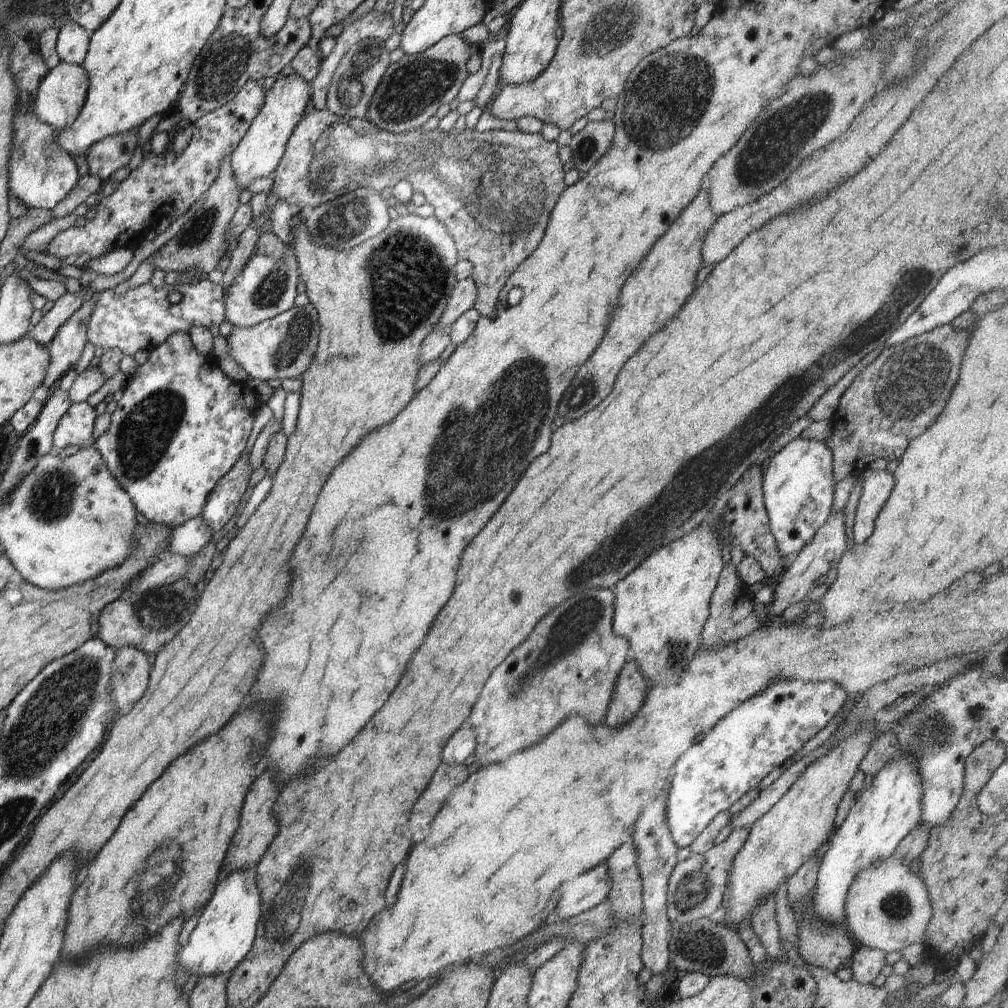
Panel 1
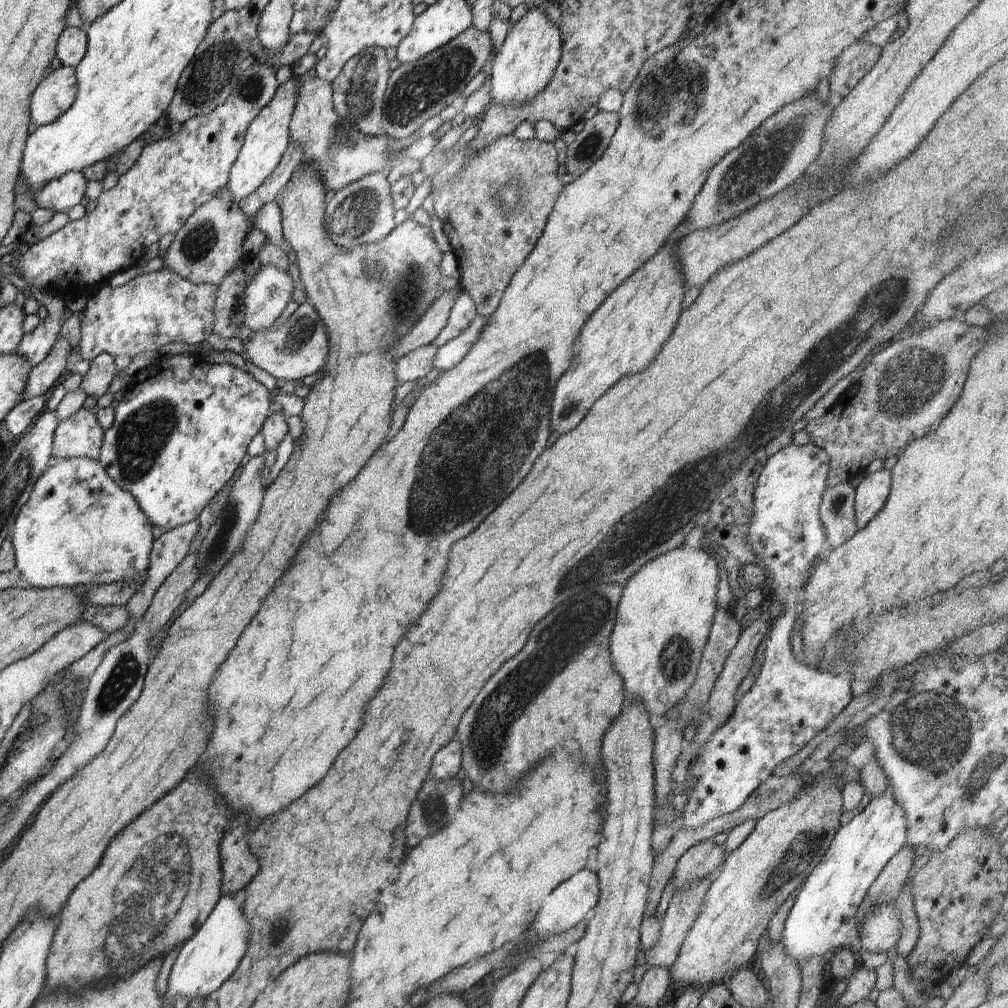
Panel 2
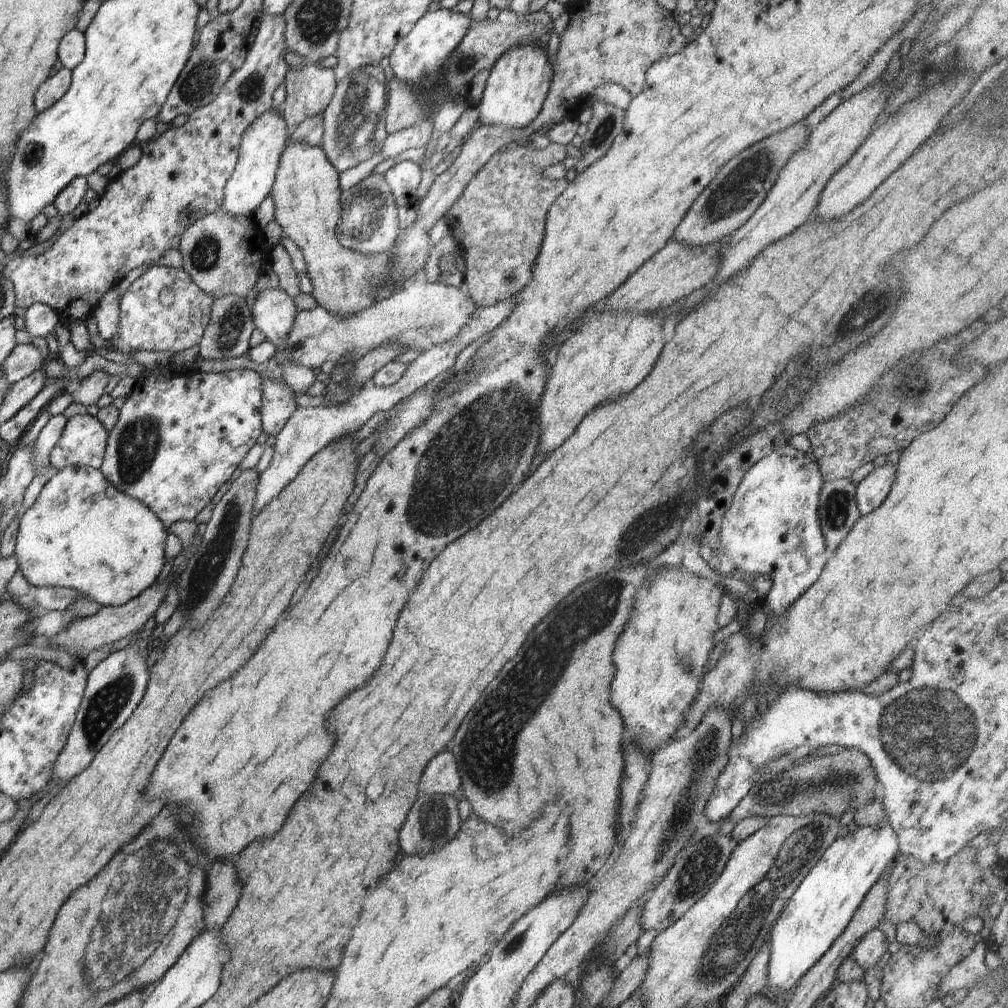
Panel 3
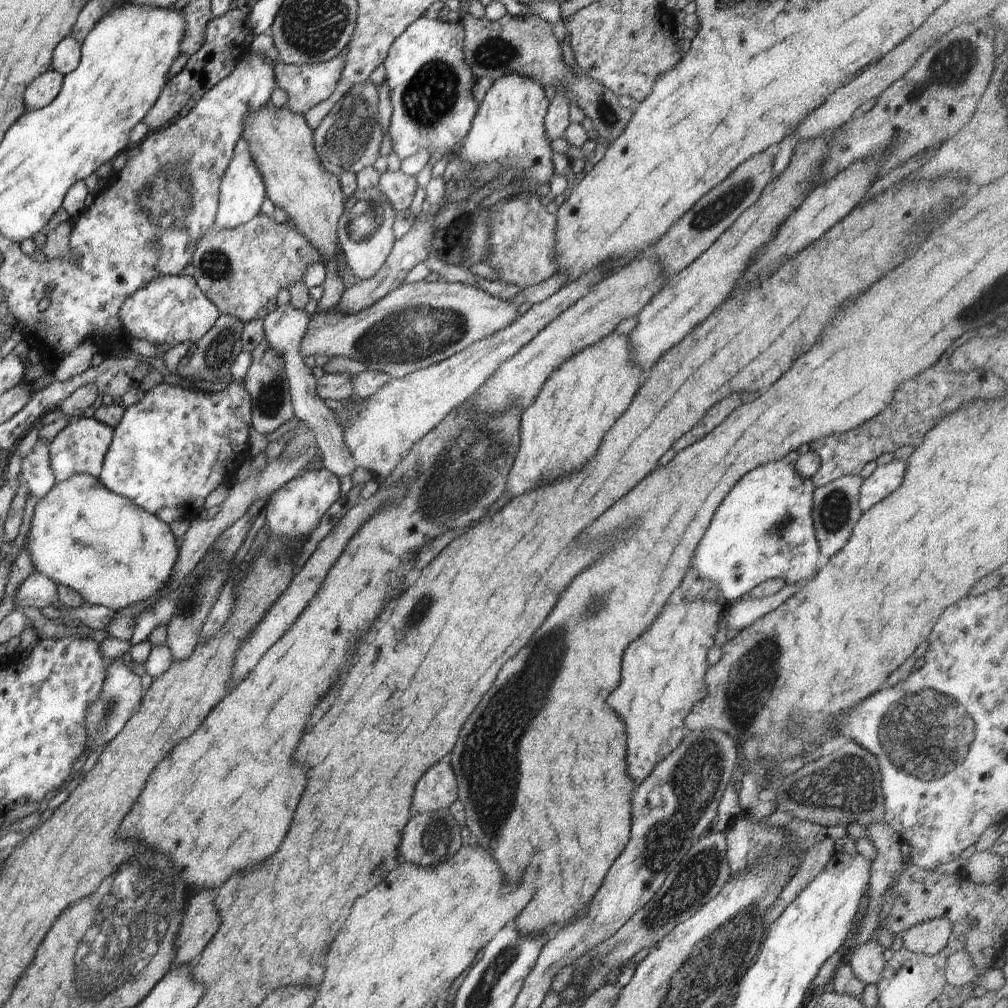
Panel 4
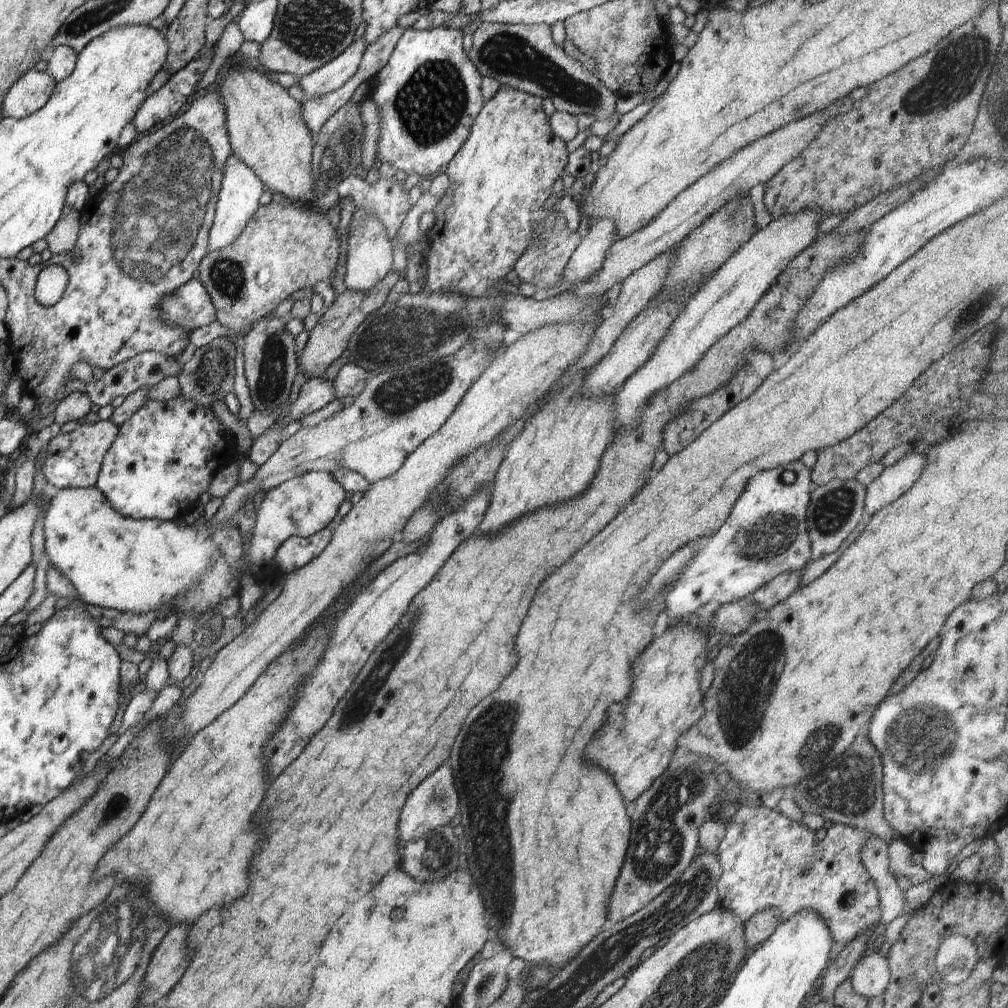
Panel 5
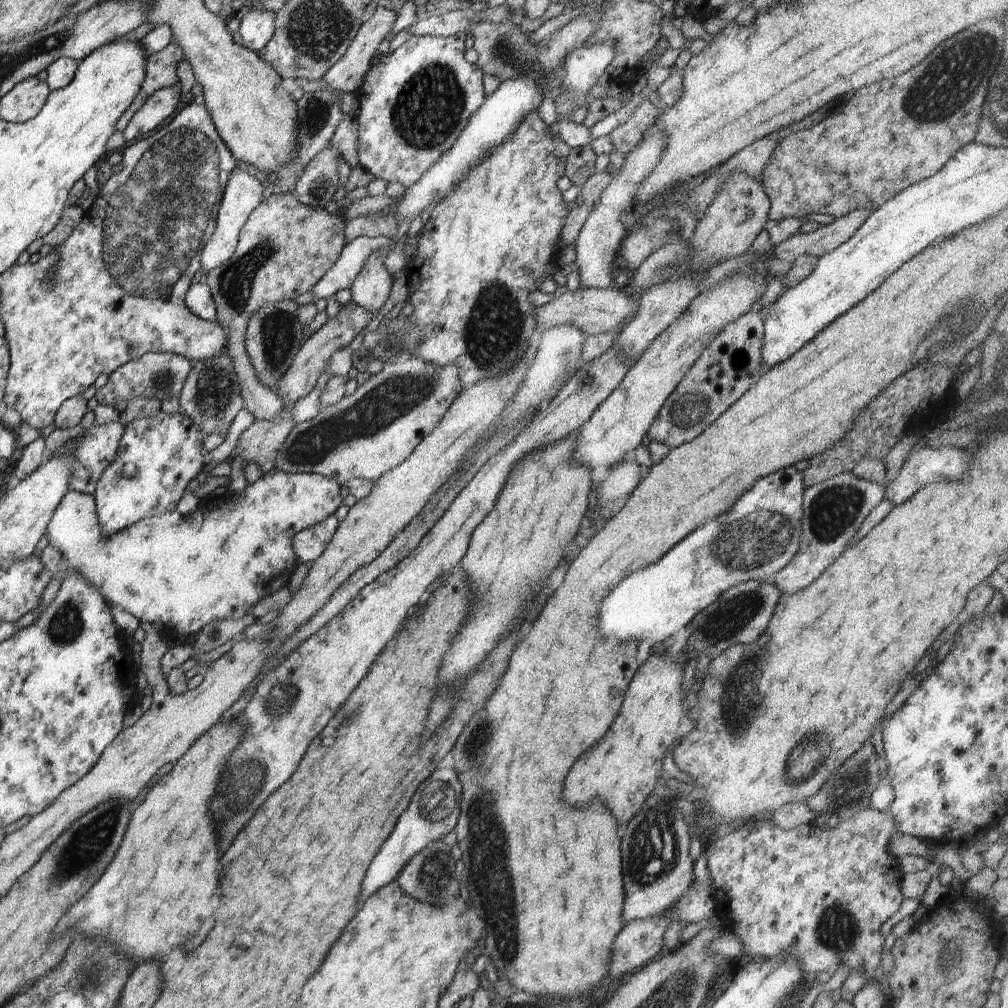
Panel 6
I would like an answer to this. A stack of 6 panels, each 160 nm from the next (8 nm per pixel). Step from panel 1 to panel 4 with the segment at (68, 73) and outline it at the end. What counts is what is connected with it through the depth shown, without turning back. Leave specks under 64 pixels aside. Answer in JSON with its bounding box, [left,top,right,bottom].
[24,68,65,111]

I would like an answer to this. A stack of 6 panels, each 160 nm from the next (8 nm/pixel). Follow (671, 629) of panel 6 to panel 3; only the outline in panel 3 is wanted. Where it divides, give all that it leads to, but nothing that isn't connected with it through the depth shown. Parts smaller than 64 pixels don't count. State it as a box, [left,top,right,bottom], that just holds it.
[720,442,829,613]

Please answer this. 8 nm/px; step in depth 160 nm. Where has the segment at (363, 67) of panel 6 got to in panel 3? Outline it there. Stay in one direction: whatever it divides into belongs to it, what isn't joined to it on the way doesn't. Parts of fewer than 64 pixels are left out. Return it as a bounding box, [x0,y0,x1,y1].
[282,64,337,129]

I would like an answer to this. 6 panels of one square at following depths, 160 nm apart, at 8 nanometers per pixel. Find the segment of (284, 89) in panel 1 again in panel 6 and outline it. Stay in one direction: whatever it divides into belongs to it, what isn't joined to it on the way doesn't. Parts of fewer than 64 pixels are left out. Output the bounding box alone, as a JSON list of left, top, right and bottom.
[200,166,264,278]

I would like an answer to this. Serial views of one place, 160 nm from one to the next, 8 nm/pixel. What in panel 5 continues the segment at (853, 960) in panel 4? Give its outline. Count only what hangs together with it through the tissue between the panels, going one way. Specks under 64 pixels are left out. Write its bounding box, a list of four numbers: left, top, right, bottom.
[848,953,891,1000]

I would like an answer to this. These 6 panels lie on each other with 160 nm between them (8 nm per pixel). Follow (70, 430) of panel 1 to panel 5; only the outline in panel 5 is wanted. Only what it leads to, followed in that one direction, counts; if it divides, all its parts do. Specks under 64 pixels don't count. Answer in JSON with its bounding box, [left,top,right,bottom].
[42,419,119,489]

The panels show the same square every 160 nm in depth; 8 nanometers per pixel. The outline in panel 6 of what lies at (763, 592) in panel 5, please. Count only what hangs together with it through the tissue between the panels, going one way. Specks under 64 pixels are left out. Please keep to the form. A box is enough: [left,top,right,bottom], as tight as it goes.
[772,473,885,594]

